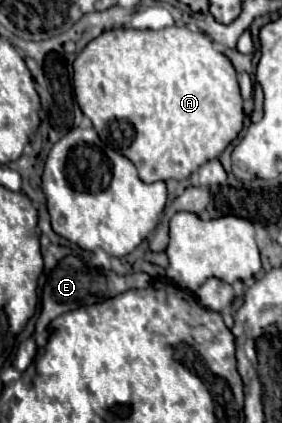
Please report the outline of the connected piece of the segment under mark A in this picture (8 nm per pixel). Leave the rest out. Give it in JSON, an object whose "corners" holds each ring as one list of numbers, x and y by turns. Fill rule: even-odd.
{"corners":[[168,26,162,30,126,30,126,28,112,28,102,32,98,38,90,40,86,44,86,48,76,56,74,60,74,92,76,92,76,100,80,104,80,110,84,112,84,116,88,116,100,136,102,142,106,142,108,146,112,146,116,152,120,152,122,156,126,156,136,168,138,174,144,182,156,182,156,180,182,180,188,178,192,172,196,172,202,164,206,164,208,160,218,158,224,148,238,136,238,132,242,130,242,96,240,96,240,86,238,86,238,78,236,78,236,70,232,66,232,62,214,48,212,40,200,32,200,30,190,30,188,26]]}

